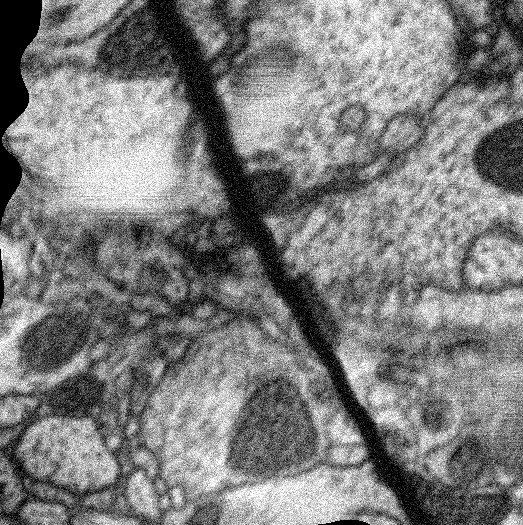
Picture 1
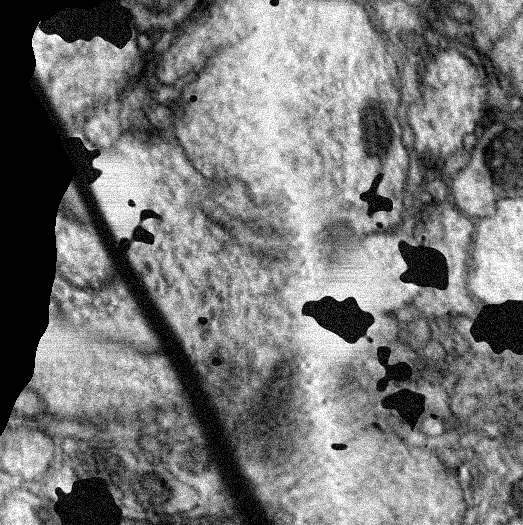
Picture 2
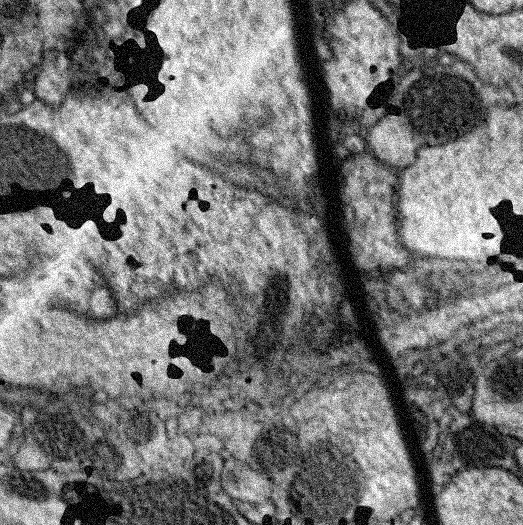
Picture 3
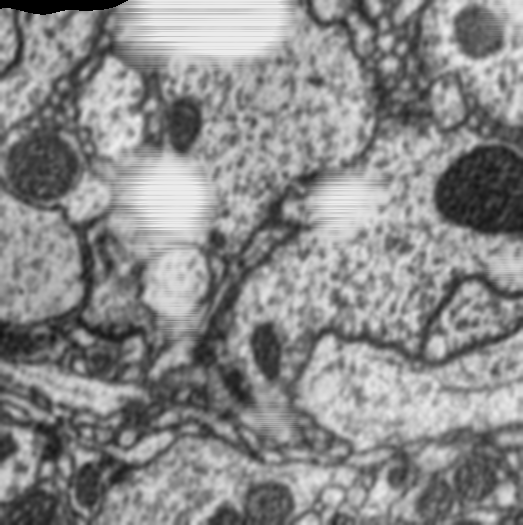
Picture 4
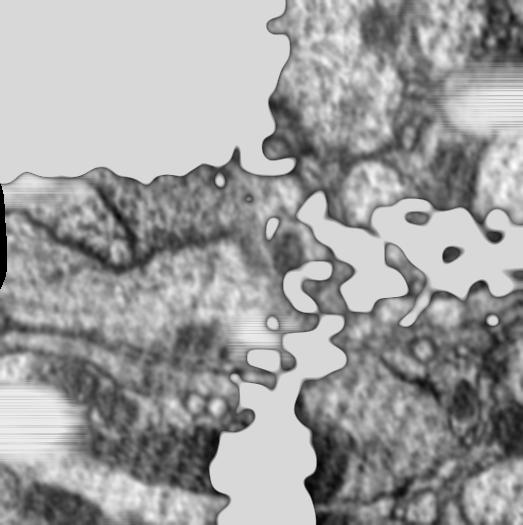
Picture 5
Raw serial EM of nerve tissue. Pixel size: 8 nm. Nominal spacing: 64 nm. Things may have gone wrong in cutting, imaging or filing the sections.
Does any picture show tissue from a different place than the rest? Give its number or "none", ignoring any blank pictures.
none

